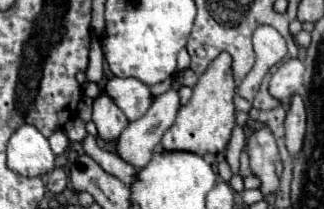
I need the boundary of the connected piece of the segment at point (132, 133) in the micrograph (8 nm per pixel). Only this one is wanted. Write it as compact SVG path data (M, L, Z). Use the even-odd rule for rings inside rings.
M184 69L184 71L176 71L176 73L174 73L172 87L170 87L166 93L162 93L158 99L152 101L148 113L146 113L142 119L132 121L132 123L122 131L122 135L120 135L120 139L118 139L118 155L120 155L124 161L128 161L130 165L134 165L136 169L142 169L142 167L150 161L152 153L156 151L156 147L158 147L160 141L162 141L162 135L164 135L164 133L168 131L168 127L176 121L176 113L178 113L178 109L180 109L180 99L178 99L180 87L194 87L196 81L198 81L198 77L196 77L196 73L194 73L192 69Z

